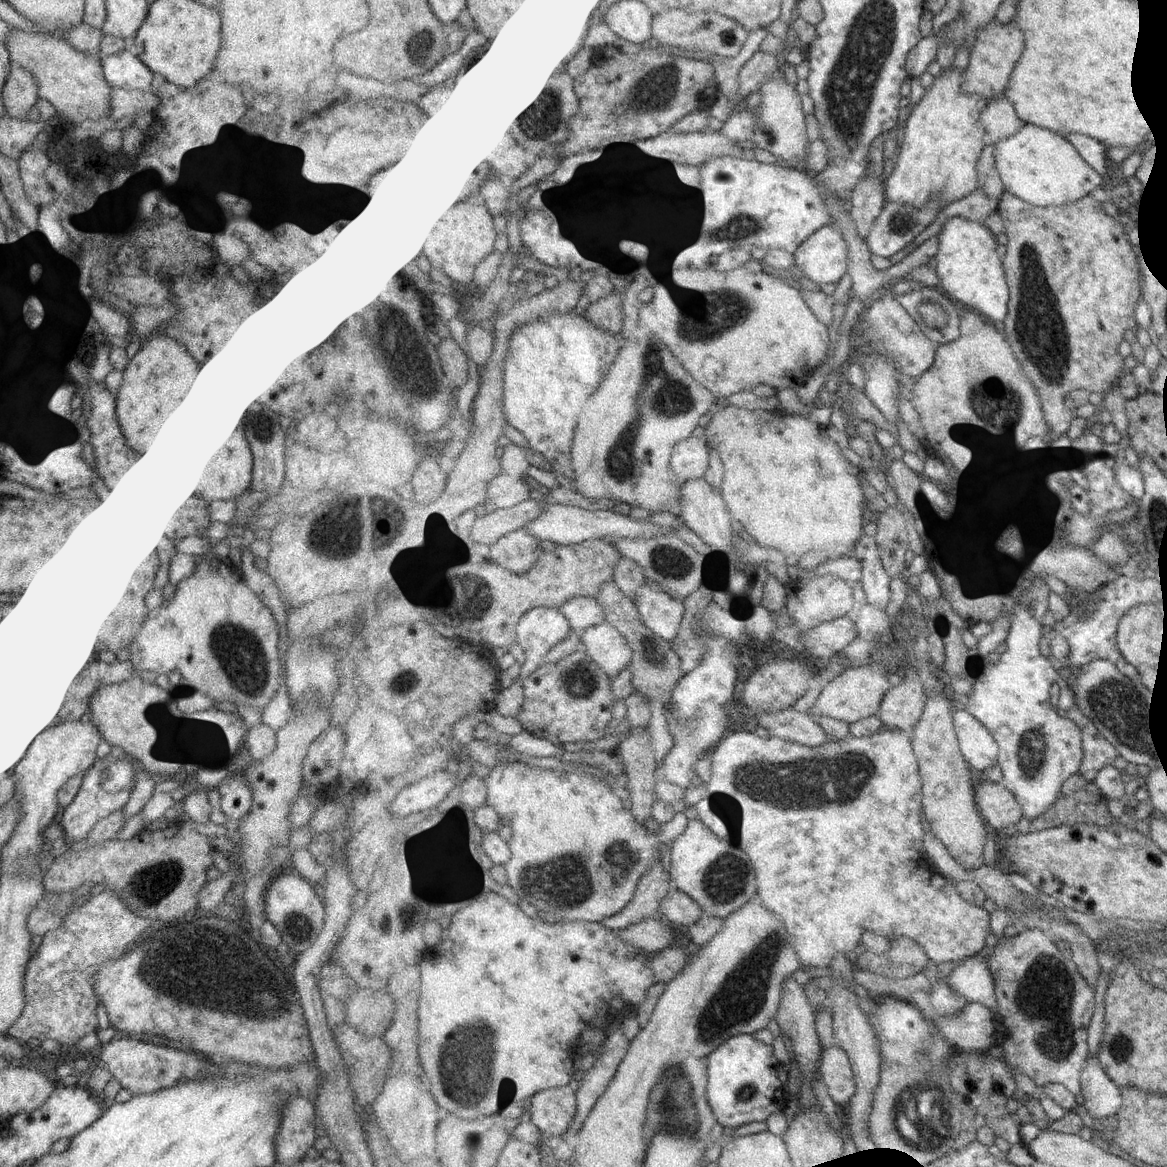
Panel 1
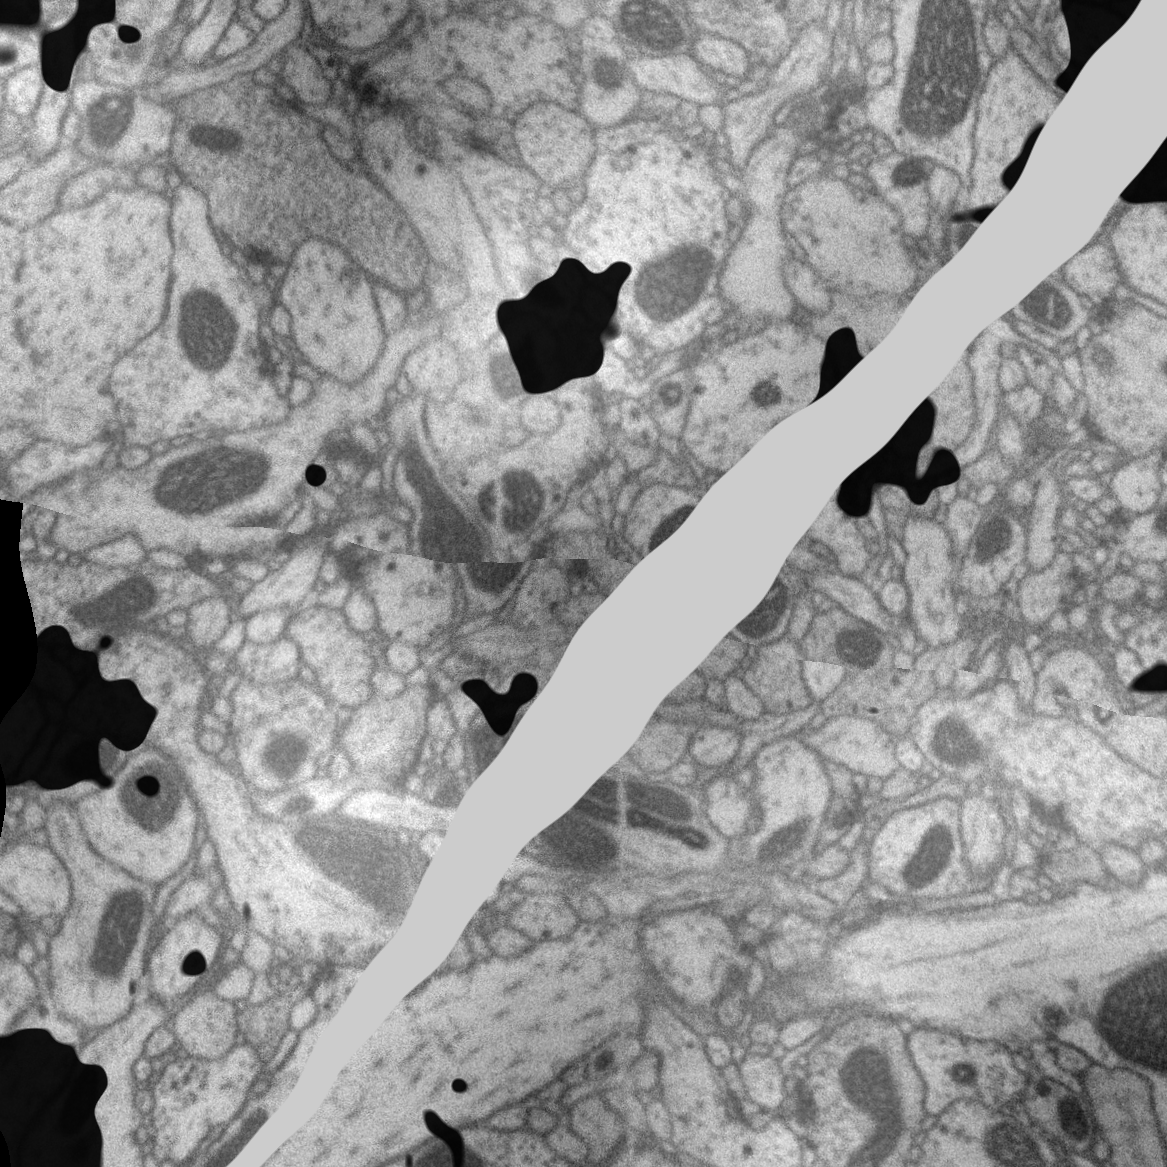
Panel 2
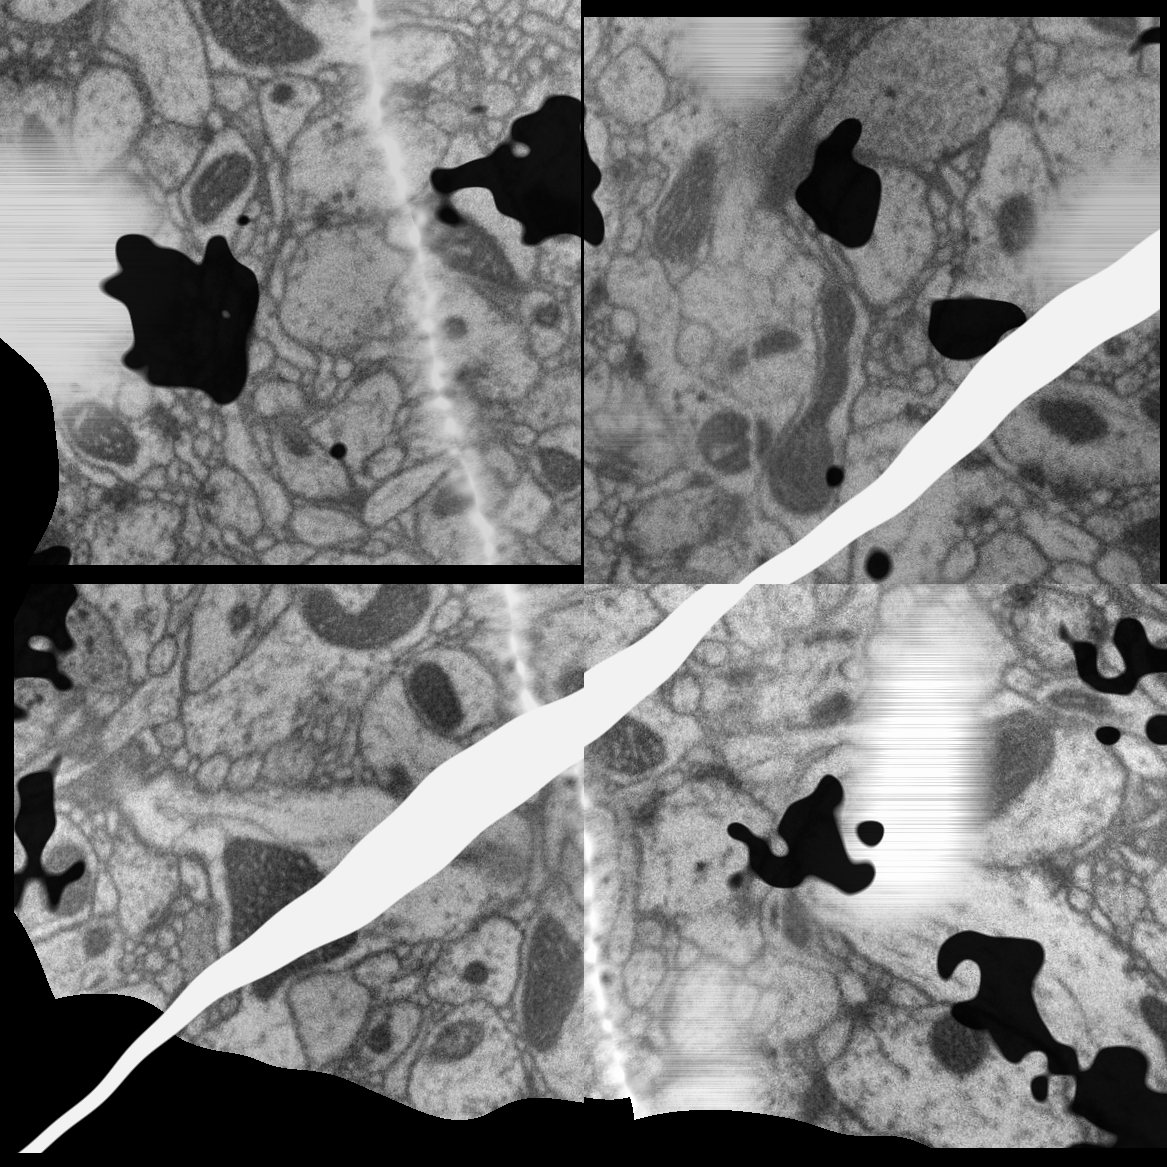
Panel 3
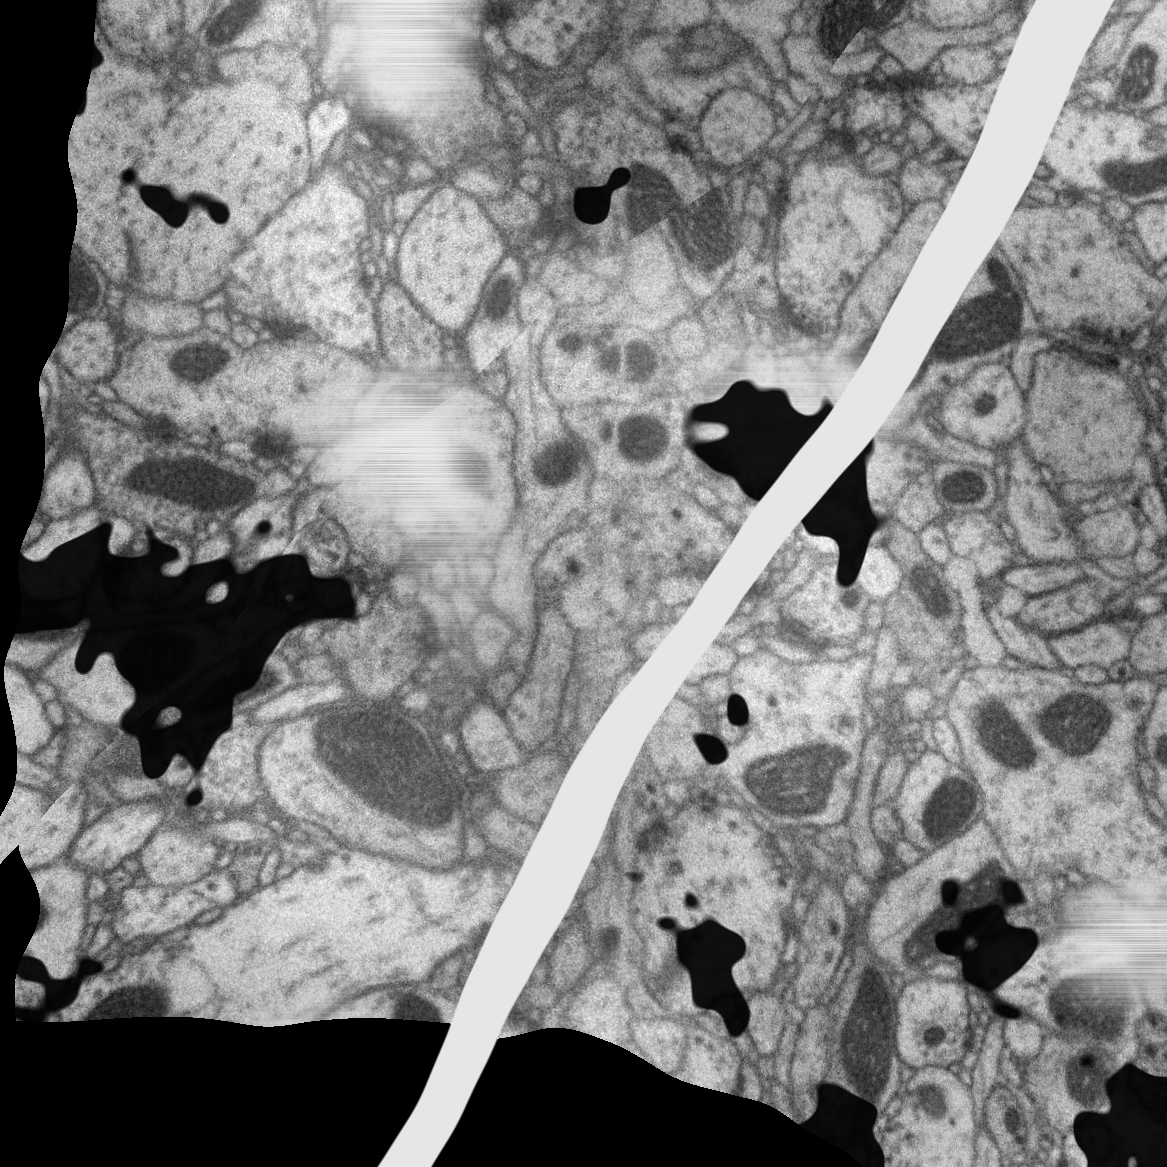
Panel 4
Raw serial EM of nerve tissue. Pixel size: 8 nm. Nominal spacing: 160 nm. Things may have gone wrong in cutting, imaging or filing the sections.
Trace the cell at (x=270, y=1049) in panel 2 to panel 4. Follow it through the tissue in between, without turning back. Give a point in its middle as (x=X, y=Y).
(x=246, y=869)

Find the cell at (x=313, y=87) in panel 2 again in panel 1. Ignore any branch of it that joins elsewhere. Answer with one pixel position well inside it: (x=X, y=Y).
(x=74, y=83)

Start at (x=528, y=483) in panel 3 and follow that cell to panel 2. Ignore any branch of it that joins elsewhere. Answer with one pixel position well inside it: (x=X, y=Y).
(x=825, y=669)

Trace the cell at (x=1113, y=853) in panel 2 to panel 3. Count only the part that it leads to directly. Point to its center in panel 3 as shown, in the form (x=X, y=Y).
(x=242, y=773)

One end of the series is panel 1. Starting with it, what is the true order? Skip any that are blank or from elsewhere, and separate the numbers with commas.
1, 4, 3, 2

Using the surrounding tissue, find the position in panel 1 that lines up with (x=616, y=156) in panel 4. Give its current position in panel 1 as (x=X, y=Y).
(x=299, y=251)

